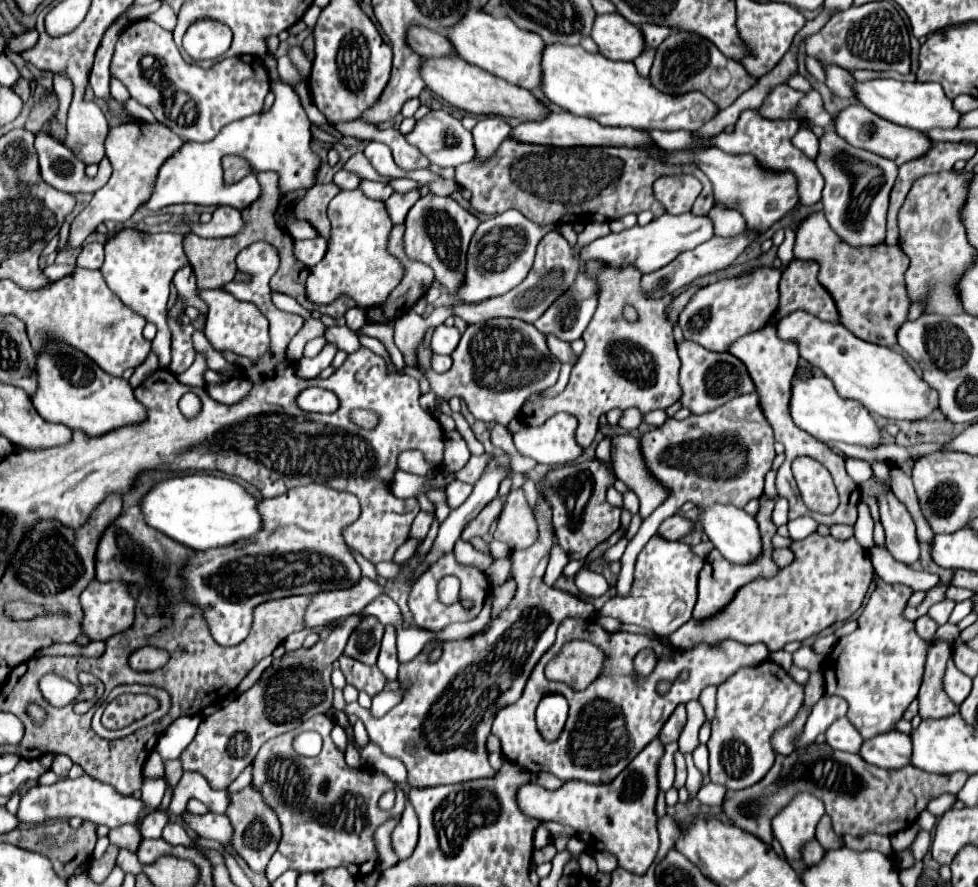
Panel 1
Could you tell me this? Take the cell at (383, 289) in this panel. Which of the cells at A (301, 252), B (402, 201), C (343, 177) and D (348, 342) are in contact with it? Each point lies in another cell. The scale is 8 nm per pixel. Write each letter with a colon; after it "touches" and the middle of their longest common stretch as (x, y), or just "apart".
A: touches (322, 257)
B: touches (388, 213)
C: touches (348, 189)
D: apart

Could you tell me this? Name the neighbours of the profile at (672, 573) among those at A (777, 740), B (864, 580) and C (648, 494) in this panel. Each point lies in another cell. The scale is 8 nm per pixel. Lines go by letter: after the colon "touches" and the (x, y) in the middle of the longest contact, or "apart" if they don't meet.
A: apart
B: touches (679, 627)
C: apart

